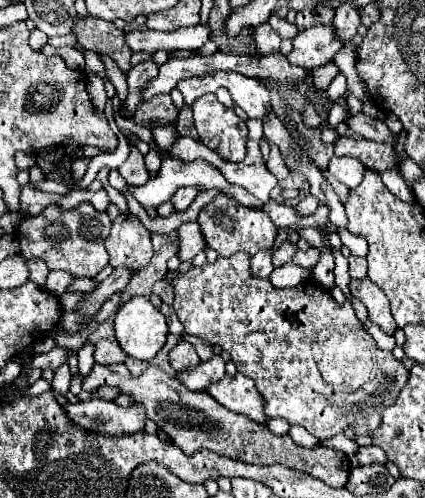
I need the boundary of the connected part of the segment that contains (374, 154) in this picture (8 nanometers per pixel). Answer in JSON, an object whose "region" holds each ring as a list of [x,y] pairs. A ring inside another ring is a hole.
{"region":[[[338,136],[338,140],[334,142],[334,154],[358,158],[366,168],[376,170],[378,174],[386,170],[396,170],[402,176],[392,144],[380,144],[380,142],[372,142],[366,138],[356,140],[348,136]]]}

